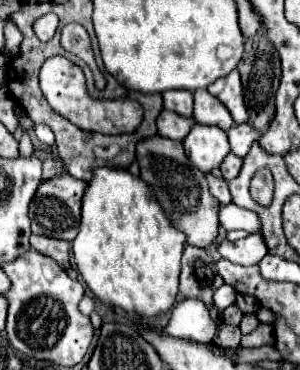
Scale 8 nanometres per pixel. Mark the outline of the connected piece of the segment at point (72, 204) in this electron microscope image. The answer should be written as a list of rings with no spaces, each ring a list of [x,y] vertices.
[[[68,173],[42,181],[30,203],[32,233],[72,241],[78,235],[78,227],[80,227],[80,219],[82,219],[82,195],[84,195],[86,187],[88,187],[86,181],[72,179],[72,175],[68,175]]]

